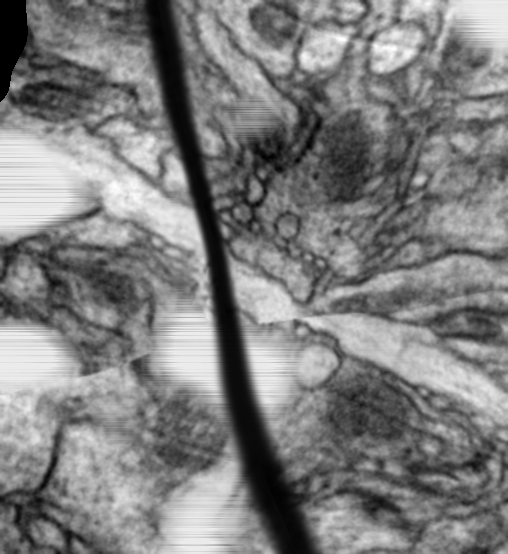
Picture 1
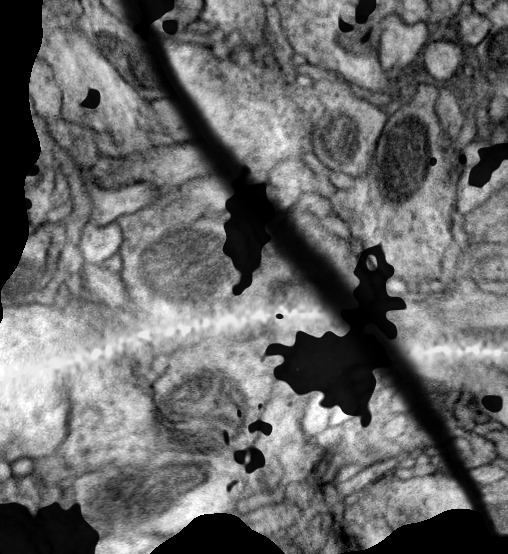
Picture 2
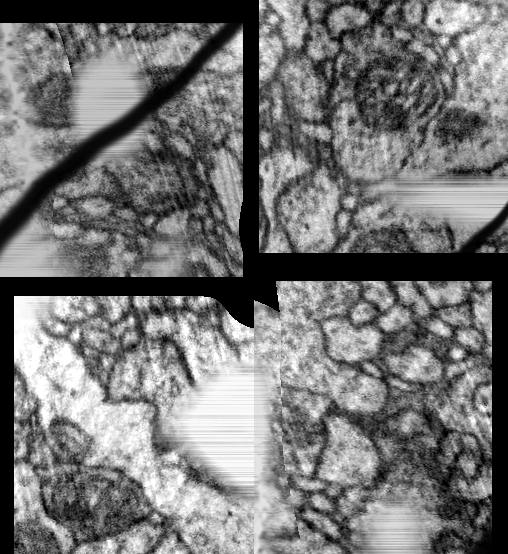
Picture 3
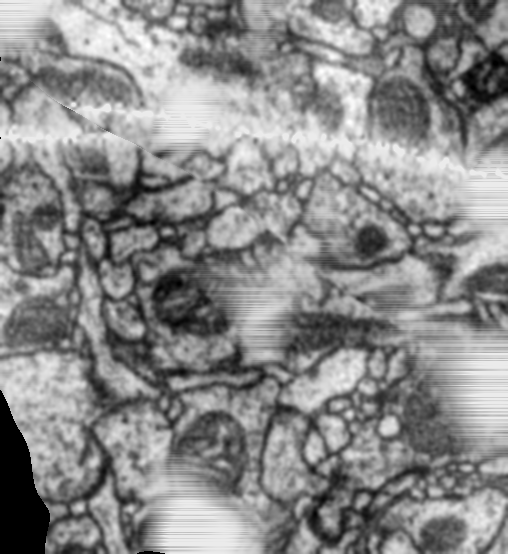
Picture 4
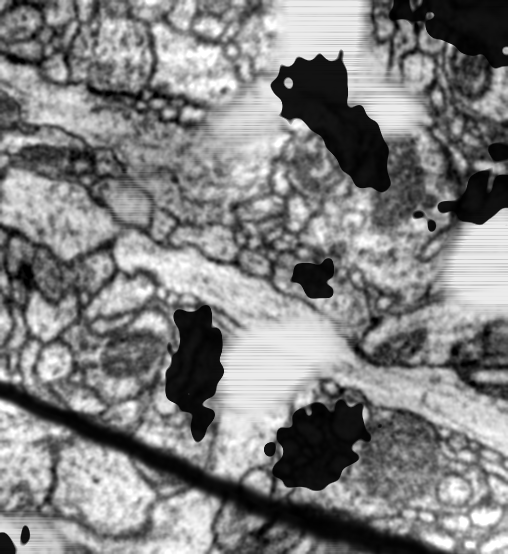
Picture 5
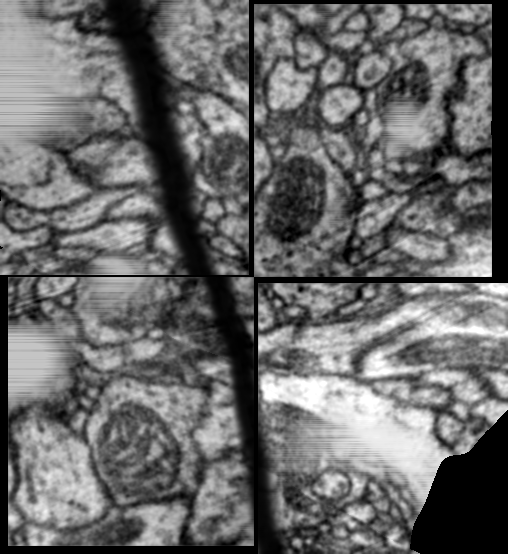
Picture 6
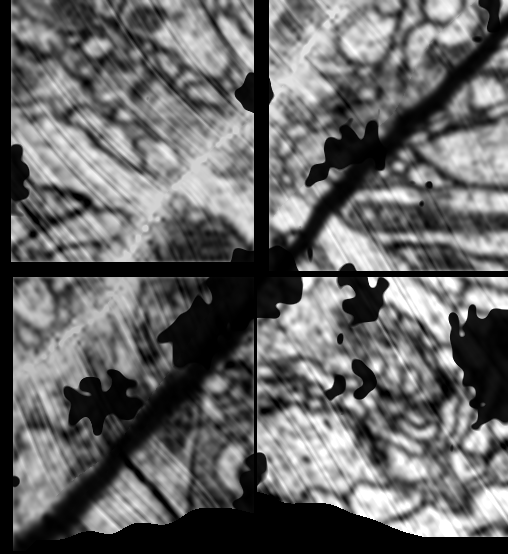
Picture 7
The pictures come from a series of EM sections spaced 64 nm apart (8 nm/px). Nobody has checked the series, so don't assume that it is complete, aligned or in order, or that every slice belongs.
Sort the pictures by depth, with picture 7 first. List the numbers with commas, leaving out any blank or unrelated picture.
7, 1, 5, 6, 2, 4, 3

